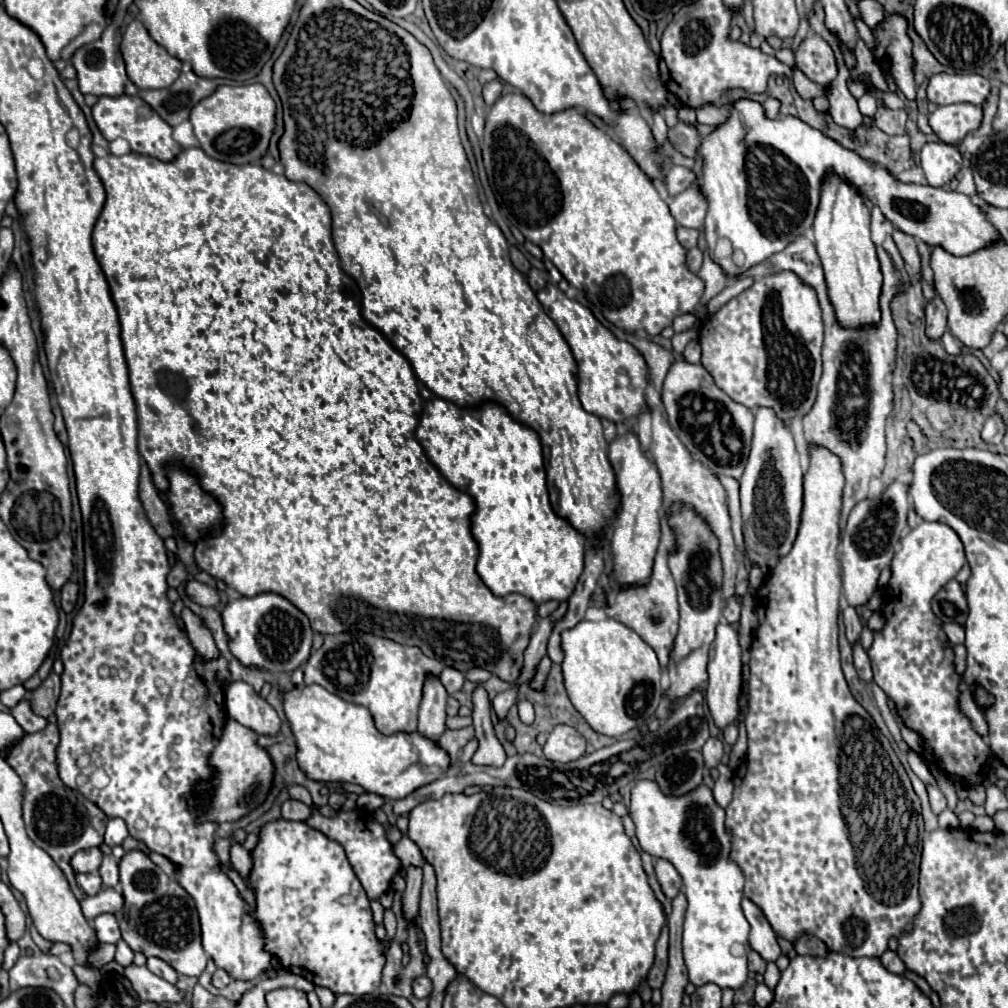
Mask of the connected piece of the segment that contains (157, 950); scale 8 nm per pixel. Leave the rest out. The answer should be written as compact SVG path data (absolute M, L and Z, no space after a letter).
M140 850L126 852L120 860L120 884L124 896L124 918L120 922L122 940L134 952L168 962L178 974L200 976L208 956L202 948L198 912L190 894Z

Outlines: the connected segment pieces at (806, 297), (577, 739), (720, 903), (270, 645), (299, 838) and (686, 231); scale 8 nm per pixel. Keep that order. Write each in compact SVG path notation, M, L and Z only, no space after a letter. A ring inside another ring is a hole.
M790 270L764 276L732 298L702 324L698 342L702 346L702 366L732 400L748 408L770 406L786 422L792 422L792 416L804 416L810 412L816 400L816 386L822 376L822 312L816 290Z
M558 724L544 744L544 758L550 762L574 762L584 754L584 750L586 740L576 728Z
M638 780L632 786L630 792L630 818L636 824L636 836L640 846L654 858L668 860L678 874L682 876L682 892L688 898L688 910L684 920L684 960L688 966L690 982L696 986L702 984L716 984L722 990L738 990L748 980L748 968L746 968L746 956L732 956L730 946L734 942L740 942L748 948L748 932L750 924L742 912L740 900L744 896L744 874L736 866L736 862L730 860L732 850L732 836L724 826L724 808L720 808L712 796L712 790L706 784L700 784L696 790L690 790L688 794L682 794L680 798L666 796L660 786L656 786L656 780Z
M258 594L254 598L238 598L222 610L224 632L230 652L244 664L266 668L272 672L292 672L302 666L312 650L312 628L304 612L278 594Z
M276 820L260 830L260 842L252 856L254 868L250 872L250 884L256 894L256 910L252 914L262 926L266 950L280 958L284 970L304 976L316 986L326 986L336 996L376 992L384 968L382 944L374 936L376 926L372 922L370 900L352 872L342 846L304 822Z
M678 226L678 240L680 240L680 244L682 244L684 248L694 248L696 242L698 242L698 230Z

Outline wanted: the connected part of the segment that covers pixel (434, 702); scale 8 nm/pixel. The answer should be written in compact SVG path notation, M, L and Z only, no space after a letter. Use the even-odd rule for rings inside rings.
M428 672L424 678L422 702L420 702L420 714L418 714L418 732L424 734L426 738L438 740L438 736L442 736L442 732L446 730L444 726L446 700L448 700L448 692L442 686L440 678Z

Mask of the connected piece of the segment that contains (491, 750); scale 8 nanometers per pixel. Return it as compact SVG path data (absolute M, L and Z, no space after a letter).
M482 684L474 688L472 702L474 702L472 720L476 728L476 738L480 742L476 754L472 756L472 762L498 768L504 764L506 752L494 734L494 726L490 720L490 698L488 698L488 692L482 688Z

